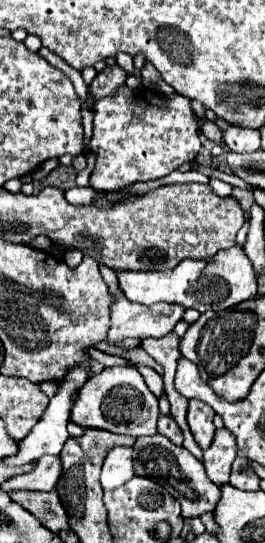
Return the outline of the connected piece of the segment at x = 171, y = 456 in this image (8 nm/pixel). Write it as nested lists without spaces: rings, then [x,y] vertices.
[[[165,435],[137,437],[133,447],[135,451],[135,475],[155,479],[155,483],[167,487],[171,495],[181,503],[183,517],[199,517],[205,511],[213,511],[217,501],[221,499],[221,491],[215,483],[211,483],[203,471],[203,463],[191,455],[185,447],[175,447]]]

